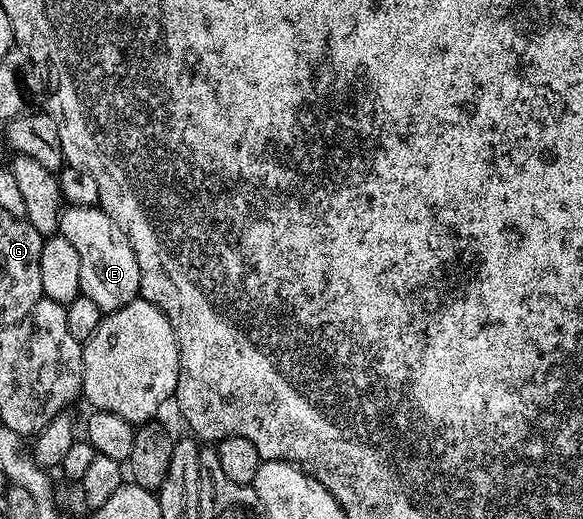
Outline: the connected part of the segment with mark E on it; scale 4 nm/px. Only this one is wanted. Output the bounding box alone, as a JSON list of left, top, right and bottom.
[58,205,141,313]

